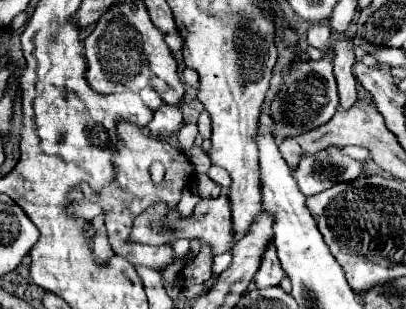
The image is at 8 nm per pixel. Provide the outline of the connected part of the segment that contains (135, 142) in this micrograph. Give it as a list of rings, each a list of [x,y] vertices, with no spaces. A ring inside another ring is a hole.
[[[121,121],[117,125],[117,135],[119,135],[119,143],[117,143],[117,155],[113,157],[115,165],[117,165],[117,177],[99,193],[95,195],[89,187],[83,187],[83,193],[89,201],[99,203],[105,211],[107,211],[107,237],[109,243],[113,247],[113,251],[125,259],[129,259],[133,265],[143,265],[149,269],[155,269],[157,273],[163,273],[167,267],[171,265],[191,265],[193,263],[193,251],[187,251],[185,255],[175,255],[171,245],[141,245],[141,243],[131,243],[129,241],[129,233],[131,233],[131,225],[133,219],[143,213],[145,209],[149,209],[149,205],[155,203],[165,203],[169,207],[177,207],[177,203],[181,201],[181,193],[183,189],[189,185],[191,181],[191,173],[193,173],[193,163],[185,157],[183,151],[171,147],[169,143],[161,141],[161,139],[153,139],[147,137],[139,127],[129,125],[127,121]],[[153,163],[161,163],[165,167],[165,179],[163,183],[155,185],[149,177],[149,167]]]

